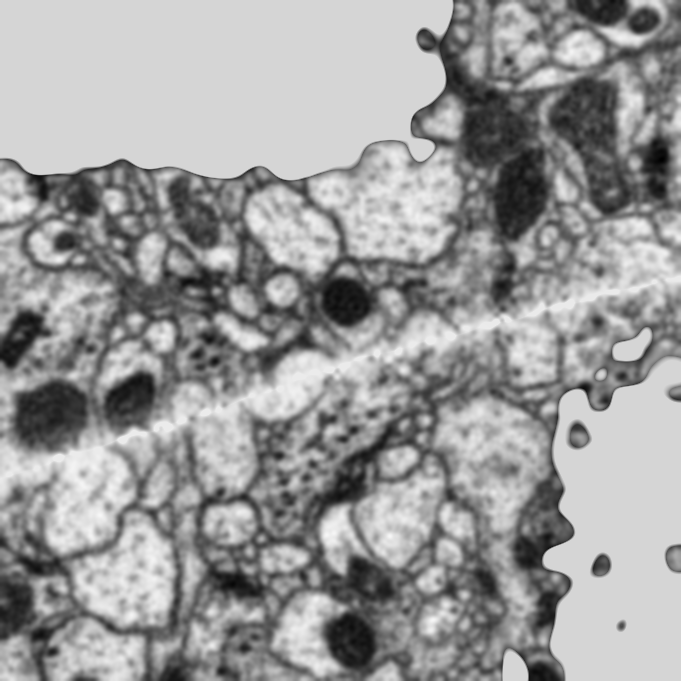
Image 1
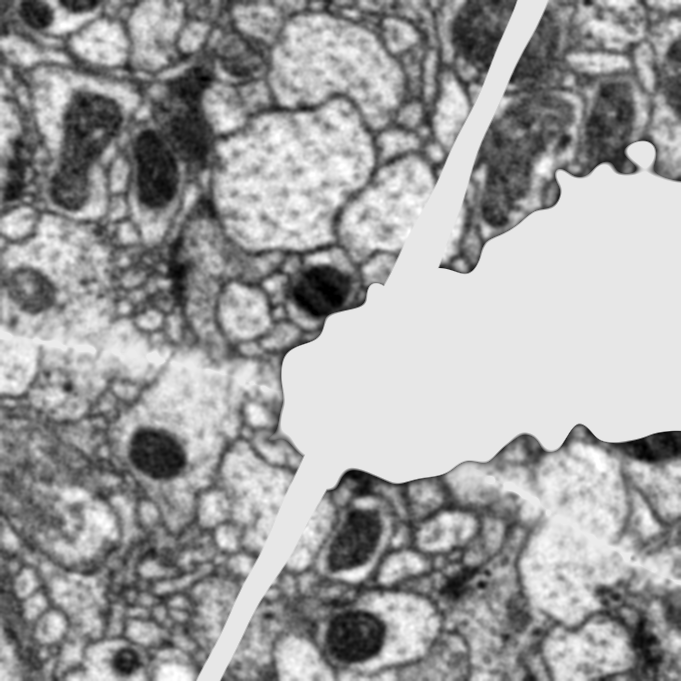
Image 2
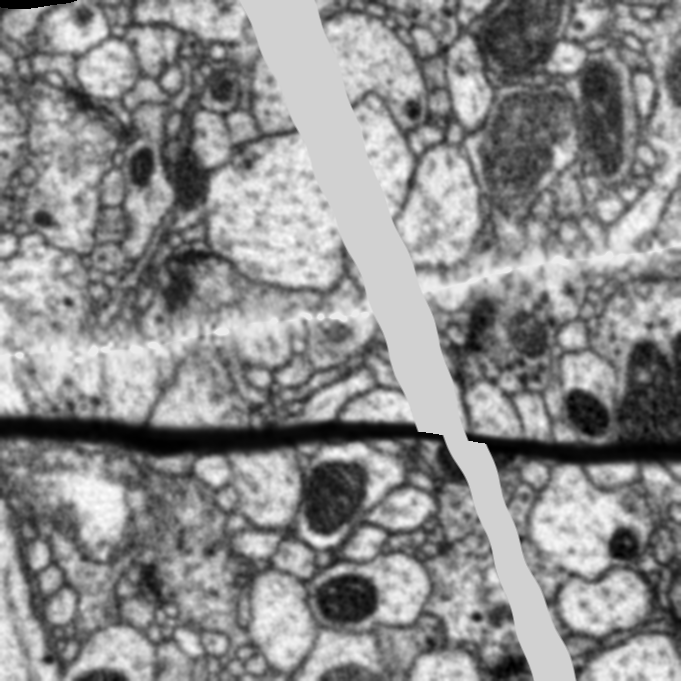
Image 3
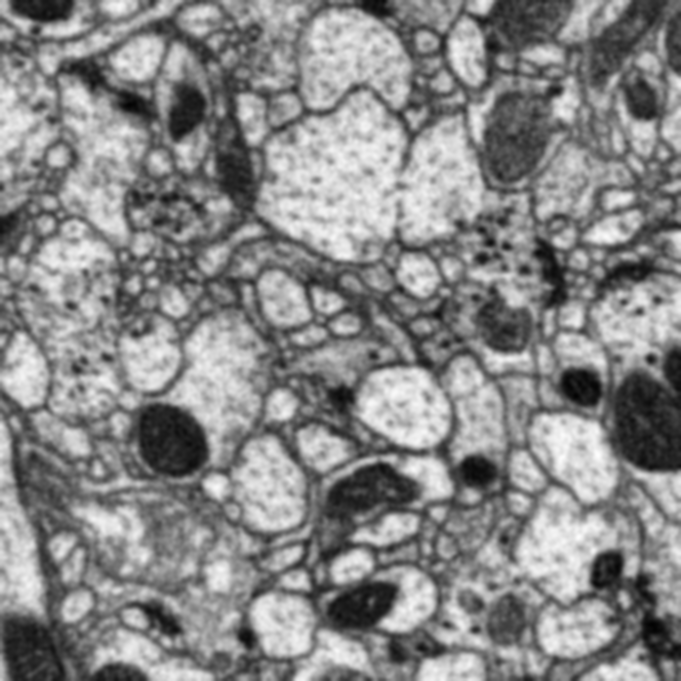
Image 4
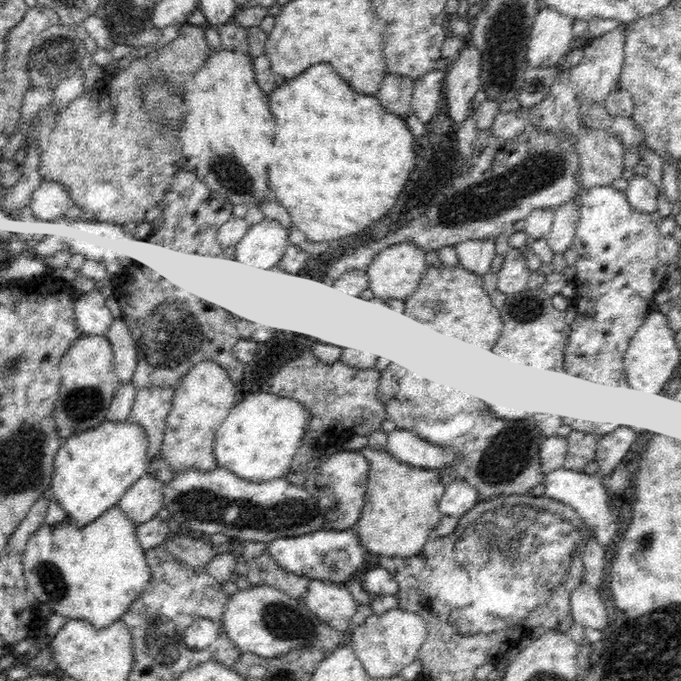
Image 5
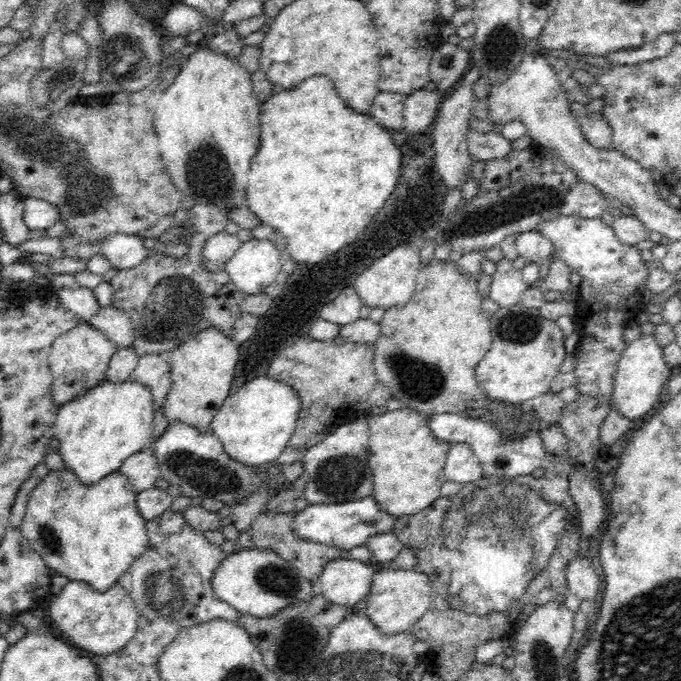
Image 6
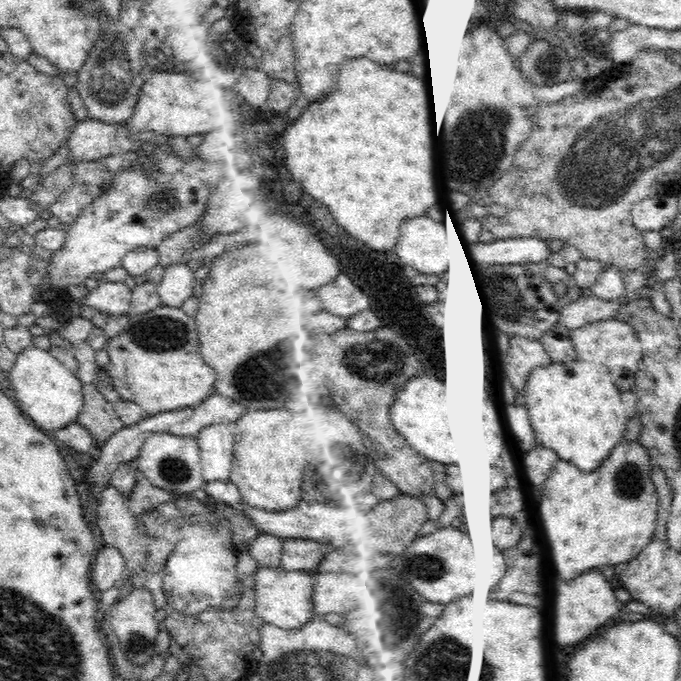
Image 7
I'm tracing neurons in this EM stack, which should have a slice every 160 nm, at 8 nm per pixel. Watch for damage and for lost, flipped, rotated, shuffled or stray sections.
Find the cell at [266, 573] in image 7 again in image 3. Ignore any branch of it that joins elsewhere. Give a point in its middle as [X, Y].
[281, 628]

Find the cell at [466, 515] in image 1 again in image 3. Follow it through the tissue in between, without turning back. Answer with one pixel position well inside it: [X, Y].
[213, 469]

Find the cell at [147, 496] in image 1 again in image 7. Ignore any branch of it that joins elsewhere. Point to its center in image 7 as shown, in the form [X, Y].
[536, 467]

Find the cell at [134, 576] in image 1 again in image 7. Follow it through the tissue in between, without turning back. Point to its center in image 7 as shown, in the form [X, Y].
[586, 522]

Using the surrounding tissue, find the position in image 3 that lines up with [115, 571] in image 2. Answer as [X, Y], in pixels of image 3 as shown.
[114, 558]

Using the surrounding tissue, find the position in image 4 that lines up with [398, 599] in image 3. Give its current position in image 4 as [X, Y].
[395, 617]

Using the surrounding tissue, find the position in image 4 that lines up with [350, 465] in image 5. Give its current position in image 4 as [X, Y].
[323, 436]

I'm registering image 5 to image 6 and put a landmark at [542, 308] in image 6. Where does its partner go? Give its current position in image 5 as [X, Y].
[546, 290]

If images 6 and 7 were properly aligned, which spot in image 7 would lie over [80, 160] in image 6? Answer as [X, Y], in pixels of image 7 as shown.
[597, 155]

